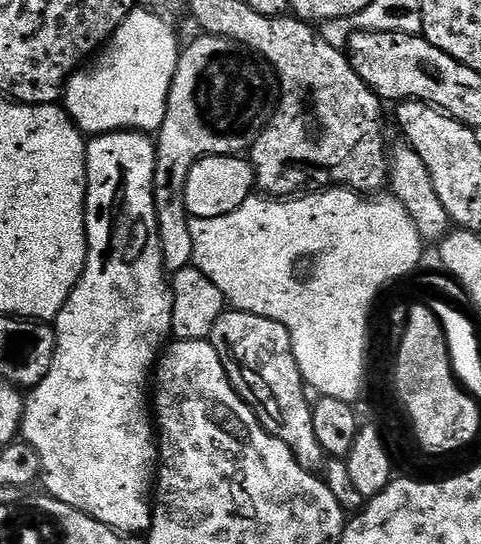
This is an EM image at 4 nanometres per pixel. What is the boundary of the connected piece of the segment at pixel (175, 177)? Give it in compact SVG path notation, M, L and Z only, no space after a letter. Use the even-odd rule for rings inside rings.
M200 34L200 37L189 48L187 45L180 54L168 95L166 118L154 140L156 146L156 169L152 183L154 210L164 271L168 274L176 273L192 264L193 239L190 238L192 220L186 206L186 178L190 170L203 156L247 153L250 145L260 137L273 112L276 111L278 92L274 87L273 69L260 58L252 58L256 60L248 60L244 64L240 52L242 53L241 45L235 40L230 40L226 36Z

